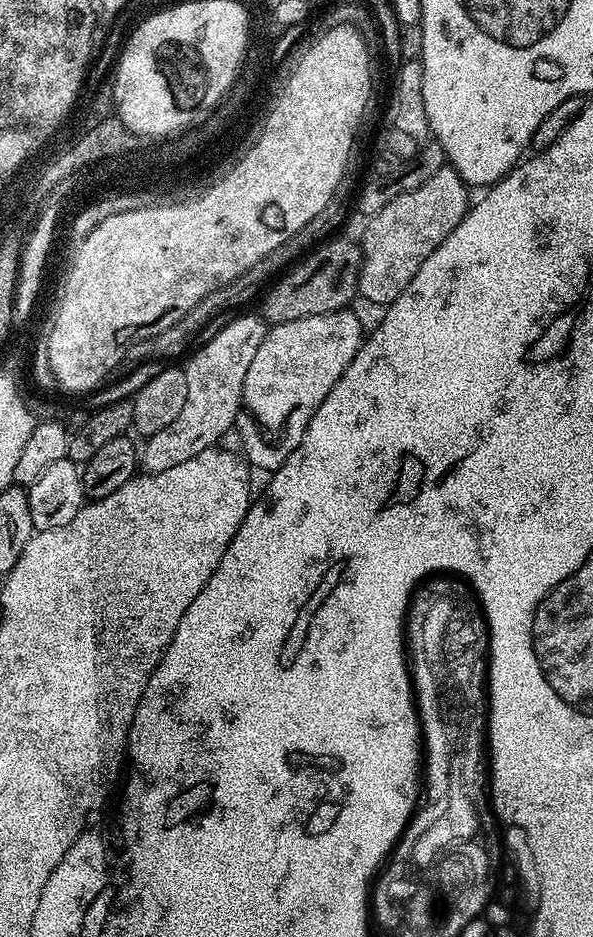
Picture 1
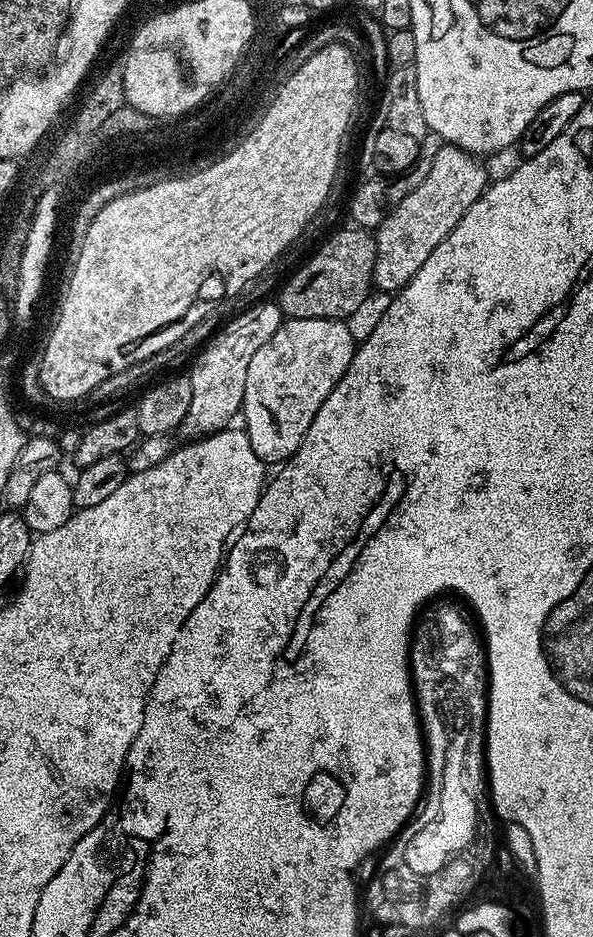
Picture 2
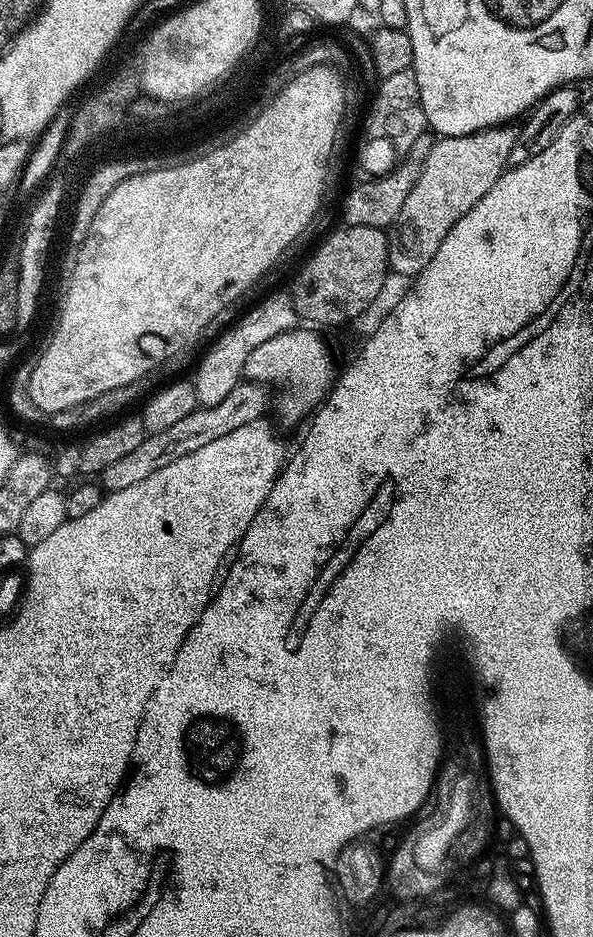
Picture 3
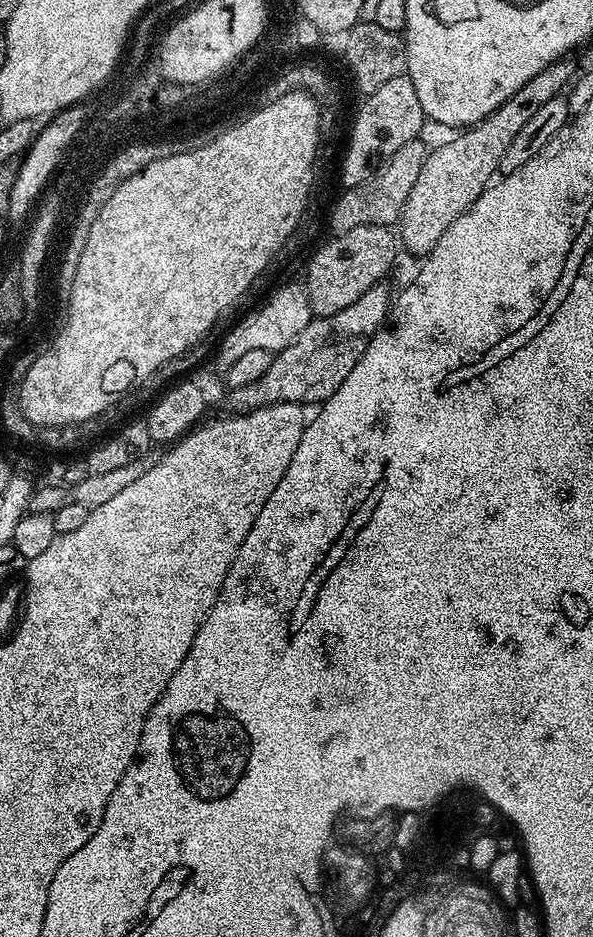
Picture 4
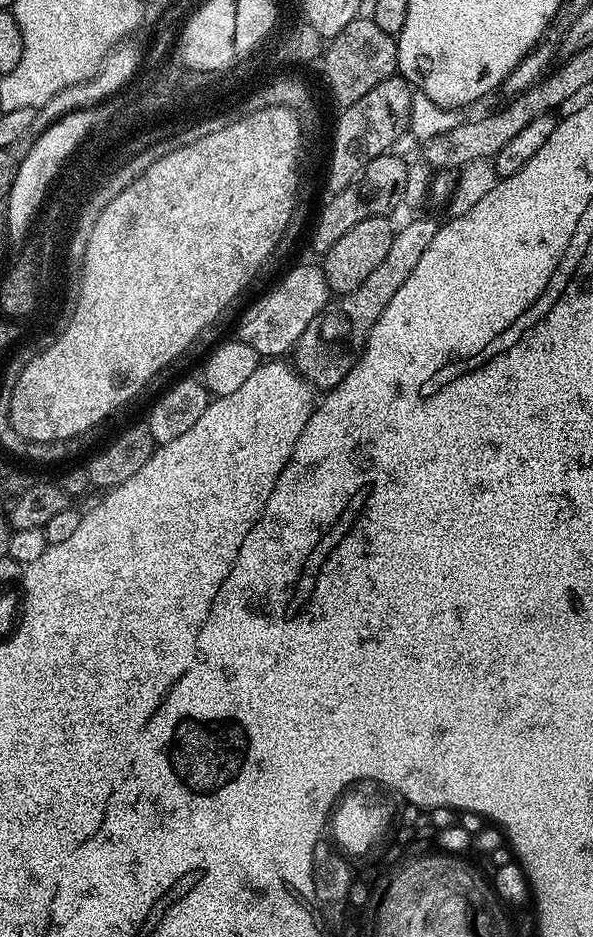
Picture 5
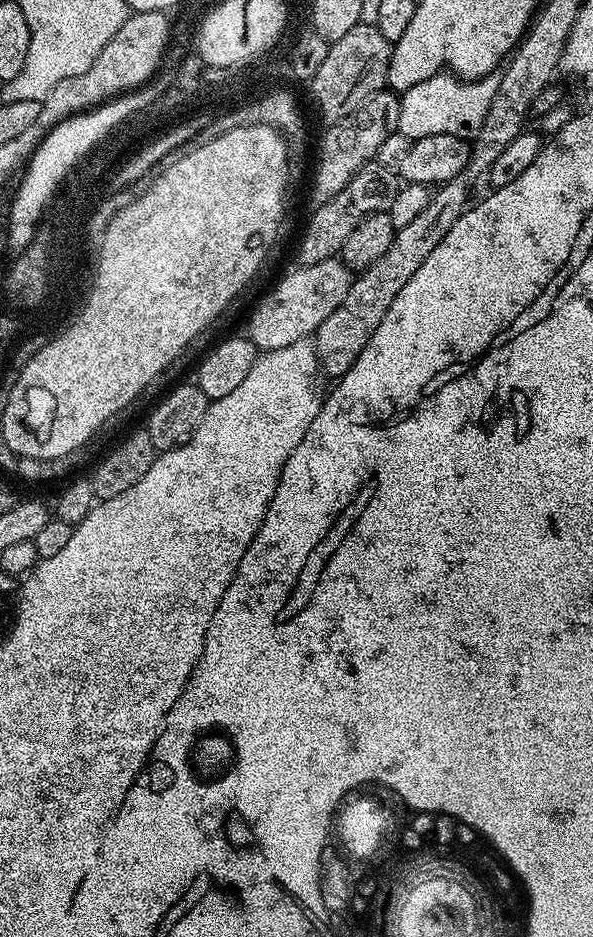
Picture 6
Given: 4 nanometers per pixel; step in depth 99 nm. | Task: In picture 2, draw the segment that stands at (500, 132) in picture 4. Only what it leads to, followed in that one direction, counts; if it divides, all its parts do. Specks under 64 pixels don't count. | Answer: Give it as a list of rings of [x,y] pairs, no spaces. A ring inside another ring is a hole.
[[[444,145],[439,148],[423,184],[415,187],[375,231],[376,258],[372,278],[377,291],[395,294],[403,289],[434,252],[434,247],[461,221],[488,185],[486,170],[481,164],[473,154],[458,147]]]

